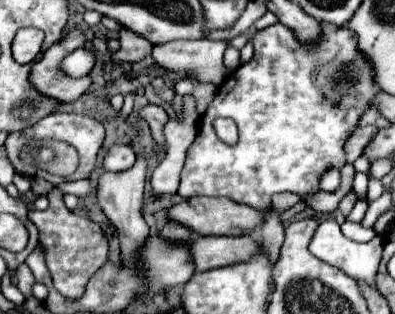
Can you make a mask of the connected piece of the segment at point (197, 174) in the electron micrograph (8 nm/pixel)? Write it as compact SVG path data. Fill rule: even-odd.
M274 24L258 30L252 38L254 56L242 64L220 86L216 98L208 106L200 120L200 130L194 144L188 148L186 164L182 168L178 194L182 198L192 196L222 196L238 204L246 204L254 210L268 212L272 196L278 192L294 192L304 196L306 202L320 190L320 178L324 172L346 164L344 142L358 128L358 122L366 108L372 106L378 88L374 82L372 62L358 50L358 38L348 26L322 24L322 34L314 42L300 42L296 34L284 24ZM216 118L232 118L238 126L236 150L224 150L228 144L218 140L212 122Z

